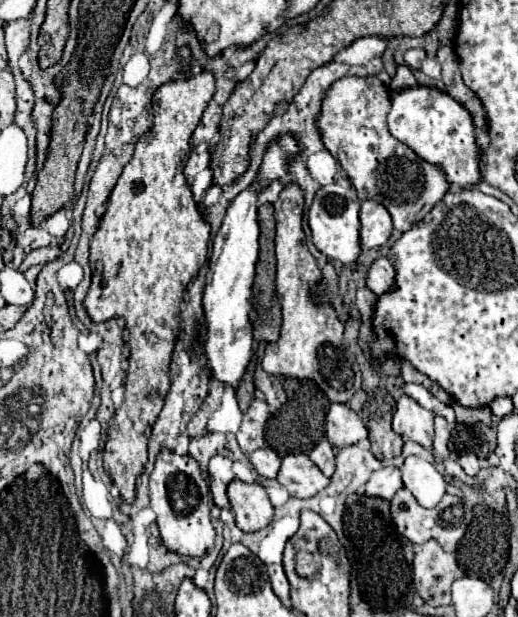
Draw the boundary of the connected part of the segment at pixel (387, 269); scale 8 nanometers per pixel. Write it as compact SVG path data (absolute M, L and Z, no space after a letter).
M375 258L367 270L367 280L365 280L367 288L379 296L393 288L393 280L395 280L395 270L391 262L387 258Z

